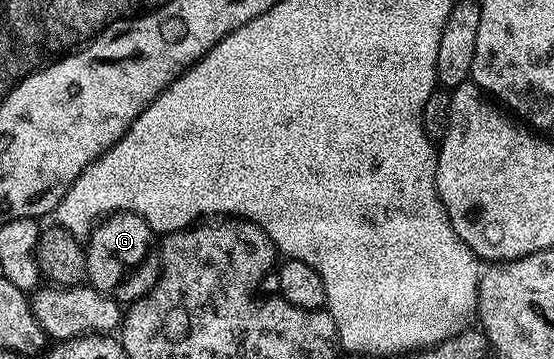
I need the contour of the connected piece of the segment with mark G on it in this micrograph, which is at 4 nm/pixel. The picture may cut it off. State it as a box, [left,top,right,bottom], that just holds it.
[87,212,155,297]

